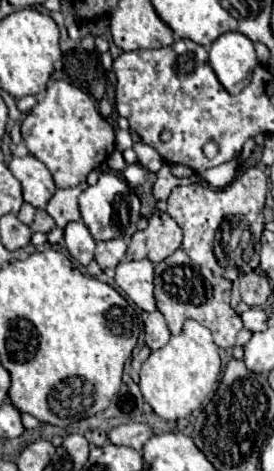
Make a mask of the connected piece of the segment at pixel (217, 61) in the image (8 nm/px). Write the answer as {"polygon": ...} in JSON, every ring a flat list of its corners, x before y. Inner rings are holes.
{"polygon":[[224,33,210,47,210,67,230,95,238,95,258,65,254,43,242,33]]}

